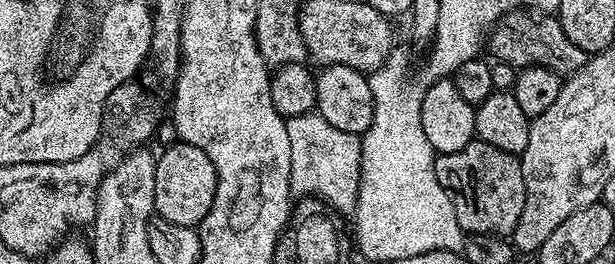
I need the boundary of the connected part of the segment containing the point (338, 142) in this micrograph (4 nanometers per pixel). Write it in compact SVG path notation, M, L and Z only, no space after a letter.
M316 111L287 120L290 133L290 185L296 197L315 197L333 212L355 212L360 188L361 136L342 133Z

